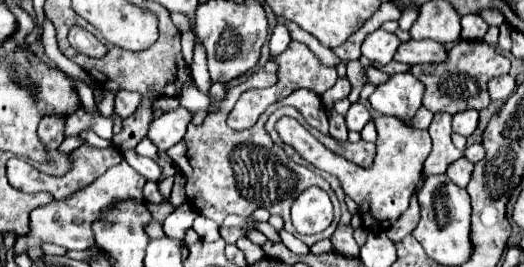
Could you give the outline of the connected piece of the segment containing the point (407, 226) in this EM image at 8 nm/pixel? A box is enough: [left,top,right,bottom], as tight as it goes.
[388,178,424,244]

